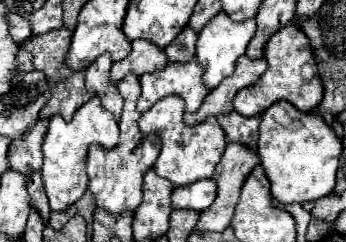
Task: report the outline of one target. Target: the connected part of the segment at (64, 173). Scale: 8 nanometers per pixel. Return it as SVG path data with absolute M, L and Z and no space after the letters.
M98 96L88 100L88 104L84 104L84 108L80 108L80 112L76 112L76 116L72 116L70 122L64 122L60 116L52 116L42 144L42 152L44 152L42 182L52 212L62 212L84 196L88 184L84 160L92 144L98 144L108 150L118 144L118 122L114 122L112 116L108 116L108 112L100 108Z

